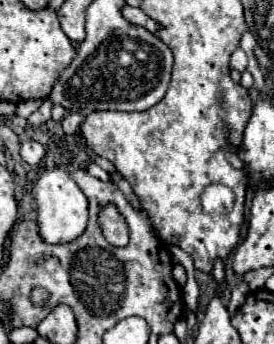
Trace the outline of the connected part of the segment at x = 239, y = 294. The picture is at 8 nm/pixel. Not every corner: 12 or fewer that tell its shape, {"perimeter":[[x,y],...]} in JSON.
{"perimeter":[[245,282],[231,292],[227,310],[231,314],[245,302],[249,286]]}

